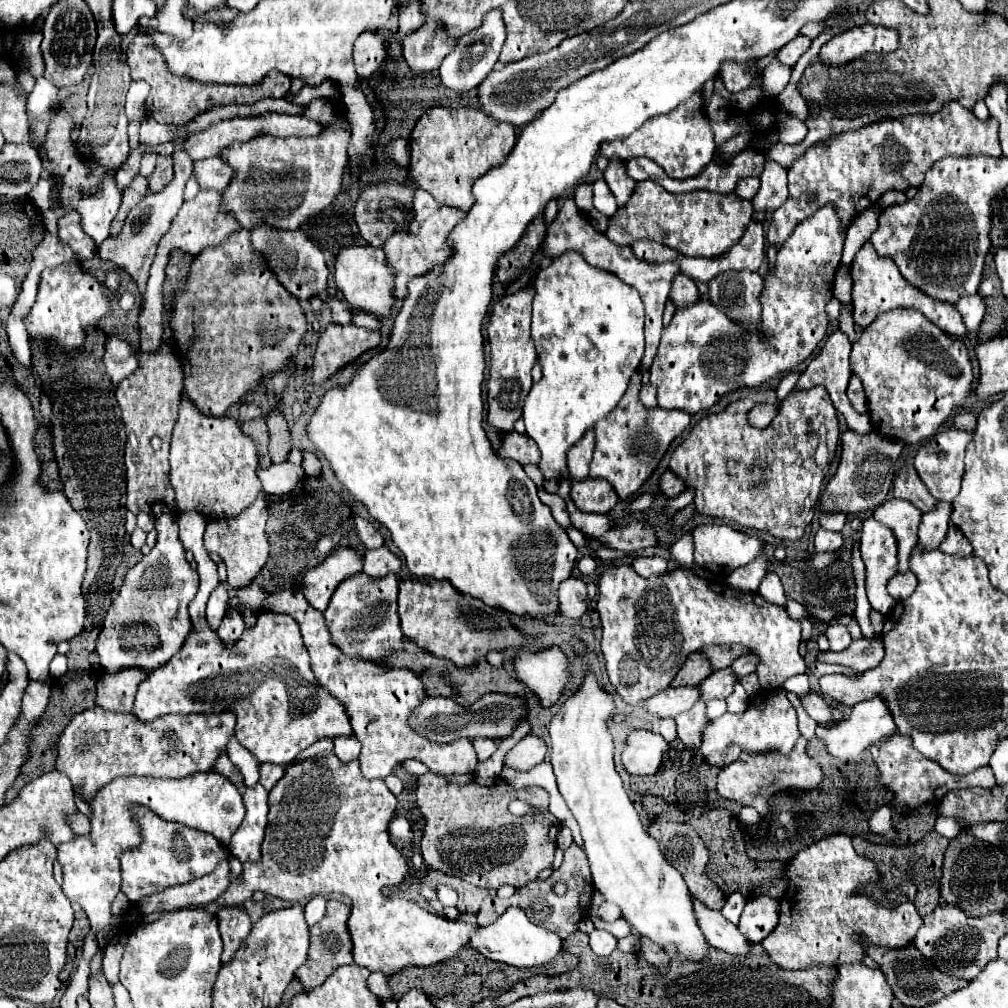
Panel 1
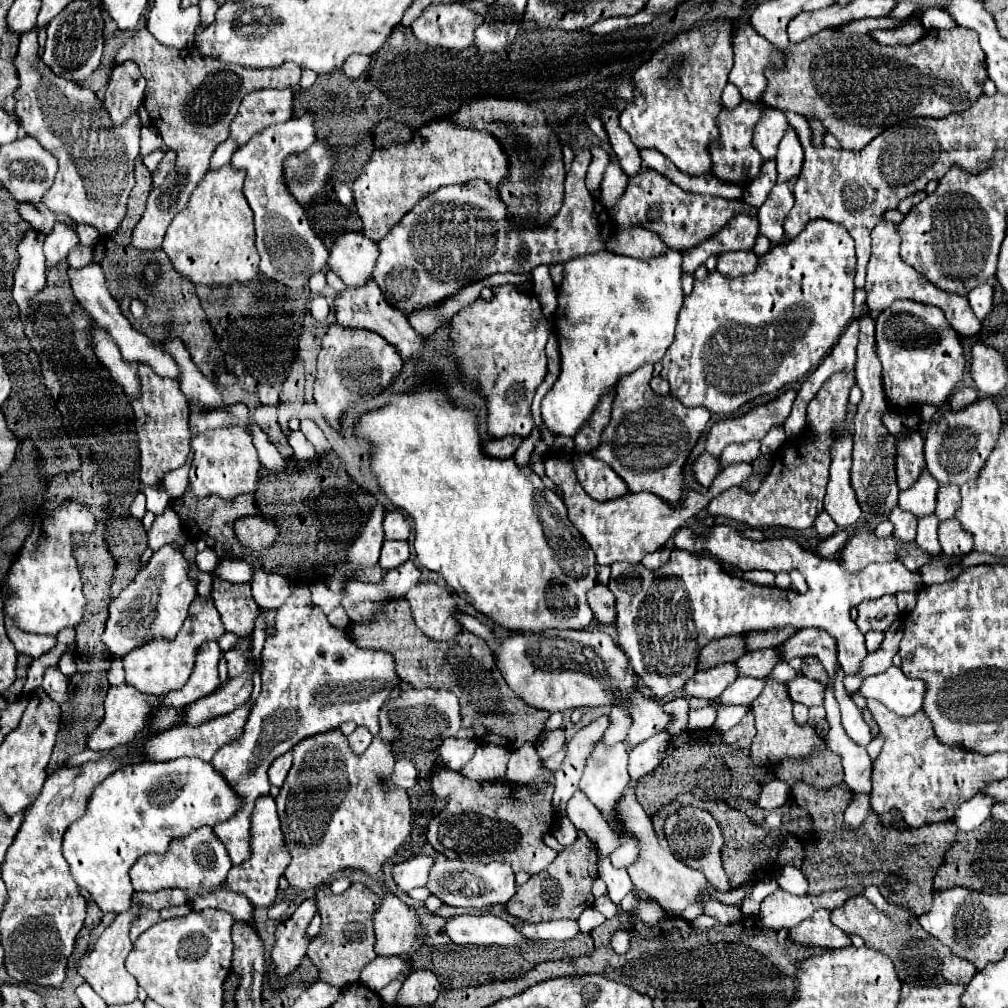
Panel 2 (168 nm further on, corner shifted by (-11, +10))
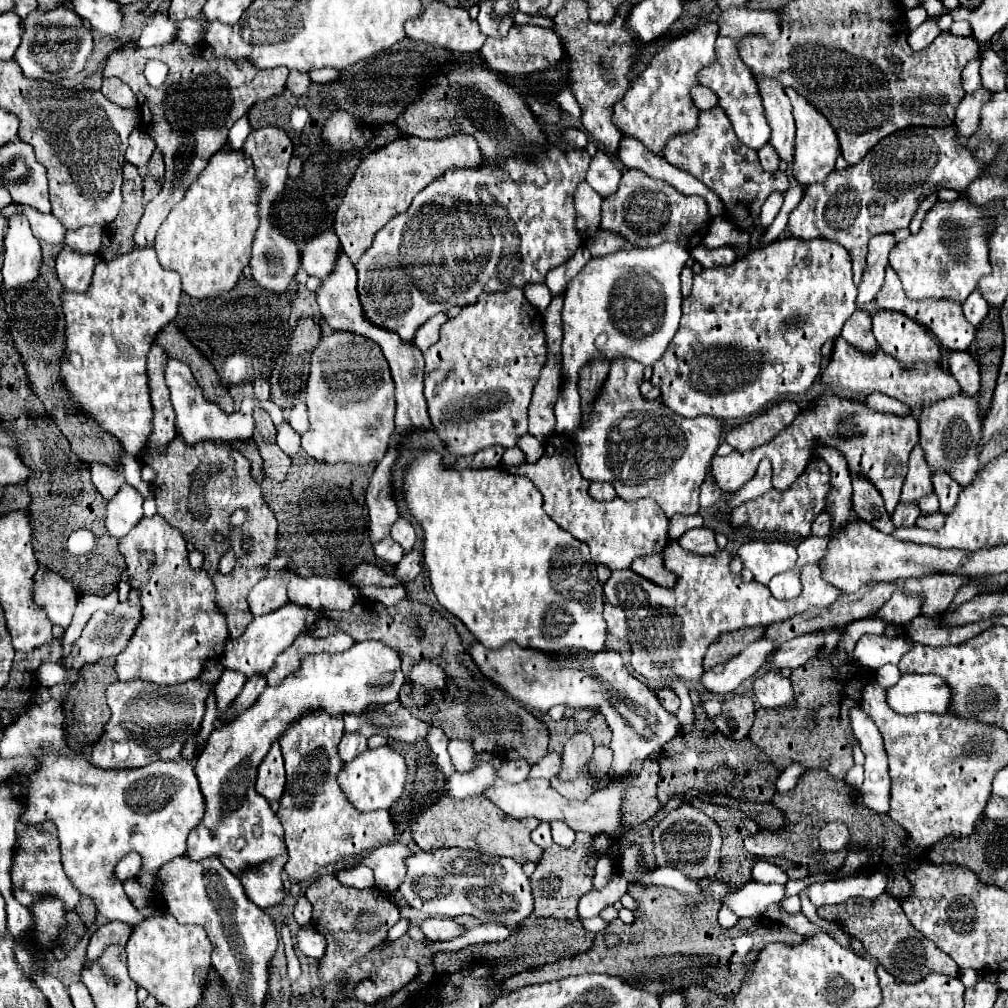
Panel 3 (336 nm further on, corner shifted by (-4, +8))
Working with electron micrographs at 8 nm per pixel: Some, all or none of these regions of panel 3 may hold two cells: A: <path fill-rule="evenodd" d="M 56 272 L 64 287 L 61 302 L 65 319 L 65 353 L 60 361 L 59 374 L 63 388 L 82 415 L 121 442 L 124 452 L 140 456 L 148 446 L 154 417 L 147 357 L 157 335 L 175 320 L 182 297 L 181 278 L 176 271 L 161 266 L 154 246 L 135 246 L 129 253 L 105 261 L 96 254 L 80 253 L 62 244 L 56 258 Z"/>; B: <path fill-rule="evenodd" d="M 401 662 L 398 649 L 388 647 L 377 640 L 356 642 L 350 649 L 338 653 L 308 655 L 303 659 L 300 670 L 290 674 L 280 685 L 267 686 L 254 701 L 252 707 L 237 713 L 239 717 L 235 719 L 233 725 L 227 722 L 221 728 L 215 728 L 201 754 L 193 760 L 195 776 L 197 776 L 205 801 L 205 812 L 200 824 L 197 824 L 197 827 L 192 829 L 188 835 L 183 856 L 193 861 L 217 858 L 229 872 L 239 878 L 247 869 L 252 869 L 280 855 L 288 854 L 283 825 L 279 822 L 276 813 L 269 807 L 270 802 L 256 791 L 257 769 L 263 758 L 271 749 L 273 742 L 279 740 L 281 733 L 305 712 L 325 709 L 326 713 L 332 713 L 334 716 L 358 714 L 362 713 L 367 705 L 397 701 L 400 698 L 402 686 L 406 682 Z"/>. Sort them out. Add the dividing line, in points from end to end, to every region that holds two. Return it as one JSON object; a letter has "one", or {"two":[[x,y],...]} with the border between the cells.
{"A":{"two":[[99,259],[94,264],[87,288],[82,292],[64,290]]},"B":"one"}

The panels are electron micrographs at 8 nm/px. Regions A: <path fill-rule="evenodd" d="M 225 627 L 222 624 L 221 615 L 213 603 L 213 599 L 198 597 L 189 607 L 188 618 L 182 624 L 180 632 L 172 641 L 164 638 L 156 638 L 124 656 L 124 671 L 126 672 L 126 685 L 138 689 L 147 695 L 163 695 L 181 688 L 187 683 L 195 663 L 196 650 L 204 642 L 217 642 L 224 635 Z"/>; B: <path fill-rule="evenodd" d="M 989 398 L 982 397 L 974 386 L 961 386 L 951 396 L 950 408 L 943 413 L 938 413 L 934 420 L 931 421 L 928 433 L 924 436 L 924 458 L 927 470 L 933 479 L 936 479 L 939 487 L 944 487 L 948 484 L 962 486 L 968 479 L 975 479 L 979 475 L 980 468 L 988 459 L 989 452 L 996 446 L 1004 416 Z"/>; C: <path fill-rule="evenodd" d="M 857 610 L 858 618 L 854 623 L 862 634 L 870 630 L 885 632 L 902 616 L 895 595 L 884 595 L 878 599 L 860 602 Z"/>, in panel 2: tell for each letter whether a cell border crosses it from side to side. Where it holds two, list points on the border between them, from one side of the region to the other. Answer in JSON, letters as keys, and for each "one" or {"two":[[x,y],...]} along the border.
{"A":"one","B":{"two":[[980,395],[974,402],[960,410],[949,408]]},"C":"one"}

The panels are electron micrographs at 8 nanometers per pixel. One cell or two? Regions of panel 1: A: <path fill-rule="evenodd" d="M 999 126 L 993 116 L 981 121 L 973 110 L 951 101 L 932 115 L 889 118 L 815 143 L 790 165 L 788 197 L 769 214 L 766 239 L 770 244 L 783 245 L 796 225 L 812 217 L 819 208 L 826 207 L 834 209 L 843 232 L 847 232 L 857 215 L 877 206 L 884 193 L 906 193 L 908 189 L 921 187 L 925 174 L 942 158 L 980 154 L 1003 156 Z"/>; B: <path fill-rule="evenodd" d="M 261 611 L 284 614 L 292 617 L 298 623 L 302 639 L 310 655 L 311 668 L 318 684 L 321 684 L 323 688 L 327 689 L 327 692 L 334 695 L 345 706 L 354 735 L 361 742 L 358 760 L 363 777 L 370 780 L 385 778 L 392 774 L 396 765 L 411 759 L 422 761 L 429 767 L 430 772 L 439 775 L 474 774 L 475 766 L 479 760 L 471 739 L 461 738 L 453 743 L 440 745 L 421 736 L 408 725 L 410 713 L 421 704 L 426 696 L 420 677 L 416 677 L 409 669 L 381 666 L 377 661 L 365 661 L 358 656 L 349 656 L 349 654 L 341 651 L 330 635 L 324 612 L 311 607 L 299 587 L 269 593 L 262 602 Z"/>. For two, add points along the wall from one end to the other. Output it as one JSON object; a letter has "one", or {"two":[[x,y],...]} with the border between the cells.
{"A":"one","B":"one"}

